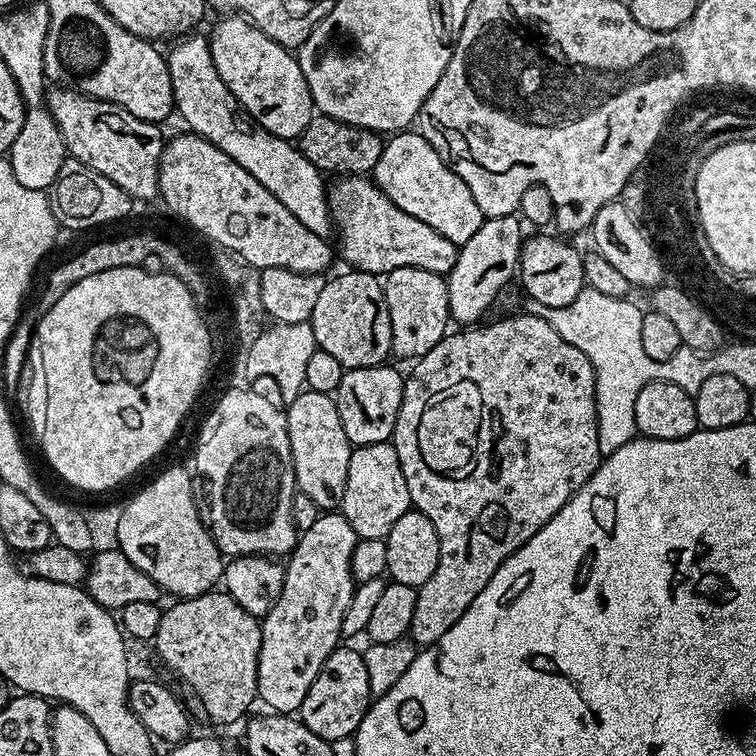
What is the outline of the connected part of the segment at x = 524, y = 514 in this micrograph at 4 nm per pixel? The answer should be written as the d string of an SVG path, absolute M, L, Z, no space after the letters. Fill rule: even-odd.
M508 316L505 320L496 320L493 324L481 323L479 326L468 326L463 330L453 331L445 335L443 340L434 346L434 350L421 356L411 365L412 373L407 373L402 394L402 406L398 410L396 425L392 431L391 444L398 454L398 462L402 466L402 475L406 477L406 490L410 490L412 508L423 513L430 522L434 522L434 530L438 534L440 553L438 554L438 570L426 578L426 582L416 593L414 618L412 619L411 639L420 646L435 646L441 638L462 618L462 614L474 602L474 598L490 582L494 570L502 566L502 562L510 554L514 554L527 540L534 538L558 510L596 473L596 467L602 459L598 450L598 422L596 421L596 379L590 366L590 358L578 350L578 346L570 346L540 316Z

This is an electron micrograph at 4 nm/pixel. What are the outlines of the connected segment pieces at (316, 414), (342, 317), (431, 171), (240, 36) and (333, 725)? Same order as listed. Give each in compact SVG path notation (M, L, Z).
M305 390L290 401L286 411L298 492L310 498L320 510L339 509L346 490L346 470L350 466L353 445L346 438L346 430L342 430L335 399L327 392Z
M347 270L341 276L325 279L322 294L311 318L316 347L338 358L340 365L350 368L374 368L385 363L392 351L390 310L386 306L384 285L374 272Z
M401 130L395 133L394 138L385 139L382 154L376 165L373 166L370 176L390 198L390 202L394 202L398 206L398 210L406 210L406 214L426 222L426 226L438 230L438 234L450 238L450 242L454 242L457 246L466 243L468 237L484 225L486 217L484 213L476 211L476 203L474 198L468 194L466 182L455 179L451 171L446 170L442 157L436 155L433 148L429 148L419 131Z
M232 14L224 20L210 35L214 66L218 66L218 74L222 74L222 82L238 98L238 102L252 116L252 119L270 134L283 140L295 141L304 133L306 126L314 115L312 95L306 86L306 80L300 69L300 61L283 44L274 42L251 20L240 14Z
M336 647L330 658L326 658L322 670L318 670L318 678L314 678L306 698L302 698L302 706L298 713L298 719L307 728L314 730L318 738L329 742L355 737L374 696L370 690L370 678L364 661L365 653L356 648L344 647Z

